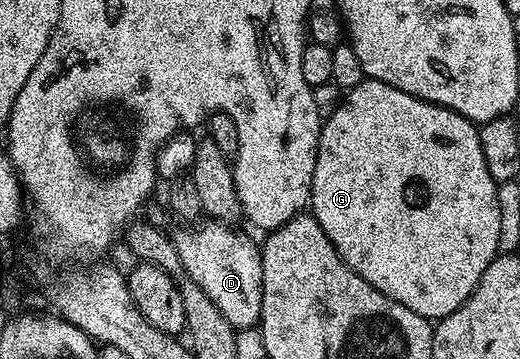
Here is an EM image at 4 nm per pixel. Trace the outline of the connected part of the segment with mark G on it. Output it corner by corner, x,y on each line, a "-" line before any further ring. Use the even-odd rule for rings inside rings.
364,78
361,85
346,92
345,98
334,113
322,120
311,182
310,214
314,215
317,225
325,229
325,237
333,241
337,253
349,265
349,269
353,269
353,273
357,273
366,283
373,285
373,289
405,305
405,309
417,313
422,319
438,321
456,311
473,293
487,266
495,260
496,255
500,254
501,205
497,201
498,192
496,181
493,177
489,177
489,169
485,166
485,153
481,153
479,127
448,107
426,103
409,93
401,93
401,89
393,89
393,85

